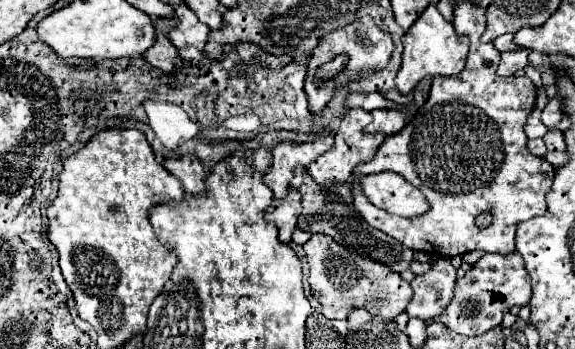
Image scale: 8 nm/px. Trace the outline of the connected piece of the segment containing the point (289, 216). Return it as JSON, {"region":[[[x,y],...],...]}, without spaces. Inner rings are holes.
{"region":[[[287,188],[287,196],[283,200],[273,198],[267,216],[277,226],[281,242],[291,242],[291,232],[297,226],[297,218],[301,214],[301,196],[295,188]]]}

